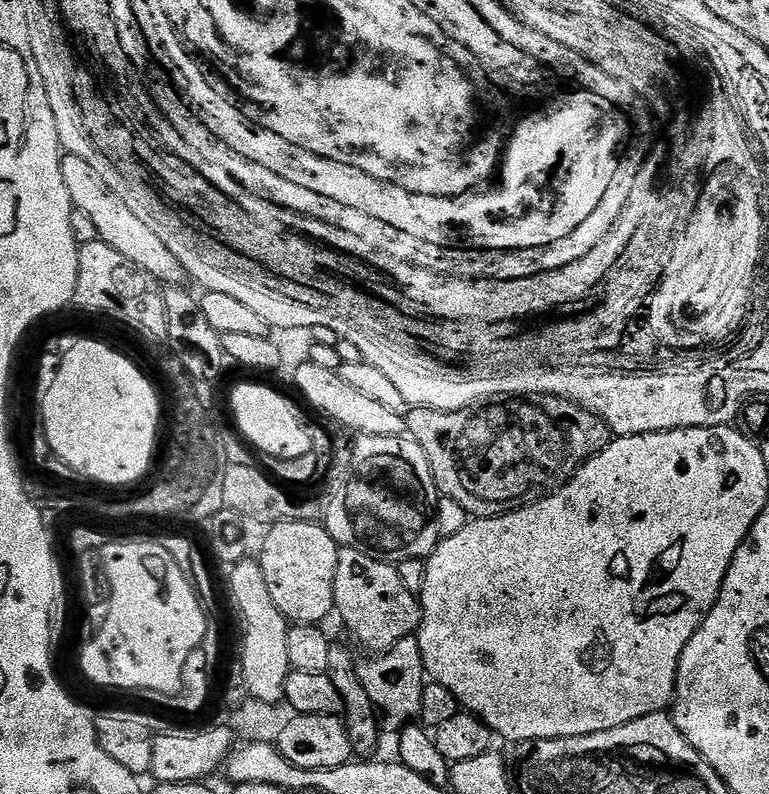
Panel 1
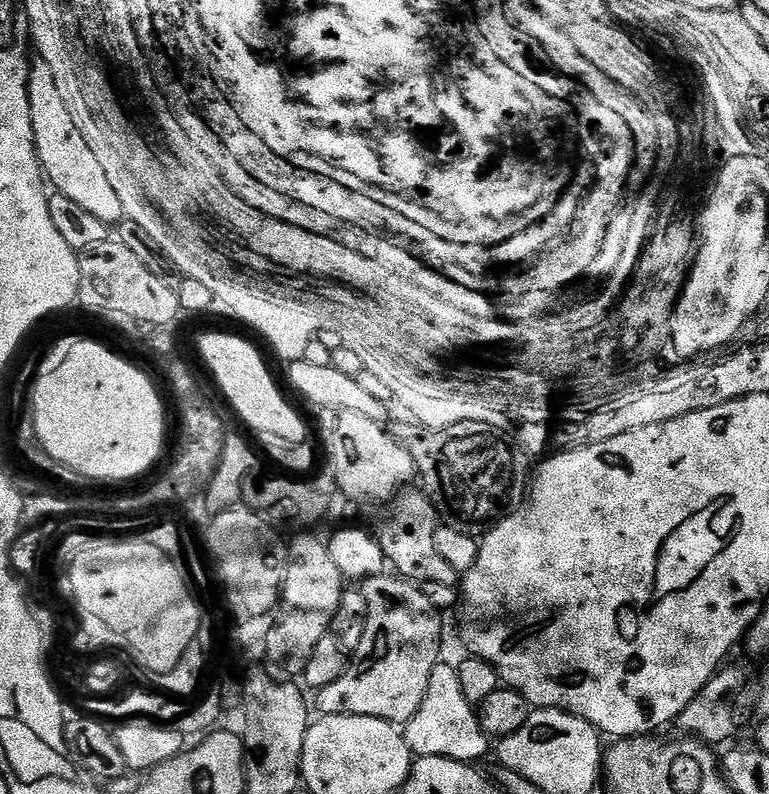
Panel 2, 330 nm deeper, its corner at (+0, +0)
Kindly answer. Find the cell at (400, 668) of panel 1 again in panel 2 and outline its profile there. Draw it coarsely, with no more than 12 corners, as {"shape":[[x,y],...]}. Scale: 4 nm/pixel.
{"shape":[[437,662],[403,725],[416,756],[480,762],[477,709]]}

